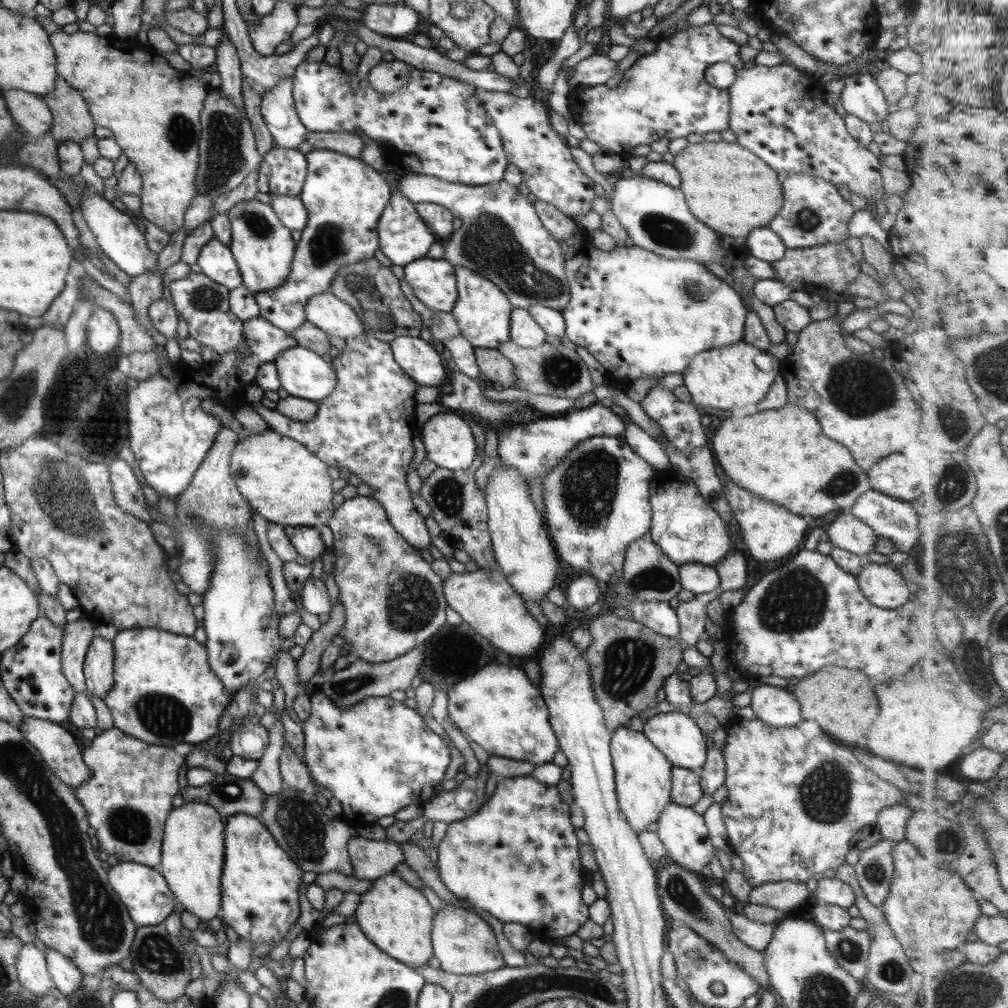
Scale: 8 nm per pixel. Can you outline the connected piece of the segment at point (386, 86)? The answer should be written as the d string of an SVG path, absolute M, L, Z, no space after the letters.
M396 59L392 62L381 61L368 74L370 83L368 88L380 94L394 94L408 83L410 68L409 65Z

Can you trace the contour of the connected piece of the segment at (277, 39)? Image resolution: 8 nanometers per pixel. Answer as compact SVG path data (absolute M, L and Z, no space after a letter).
M279 1L270 14L261 17L259 24L248 24L248 34L250 34L250 39L252 39L252 46L255 52L262 56L275 55L278 45L284 39L290 38L298 23L297 9L286 1Z

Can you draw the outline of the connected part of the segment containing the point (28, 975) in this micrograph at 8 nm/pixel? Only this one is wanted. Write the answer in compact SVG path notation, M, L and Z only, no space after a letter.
M33 943L23 945L19 954L18 971L23 988L30 990L36 997L44 996L55 987L46 957Z

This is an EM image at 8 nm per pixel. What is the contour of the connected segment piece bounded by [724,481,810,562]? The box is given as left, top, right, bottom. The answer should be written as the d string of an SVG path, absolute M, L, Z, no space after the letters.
M732 481L726 483L724 492L733 517L740 525L744 544L748 547L754 560L758 560L758 562L780 560L788 552L796 550L800 542L802 543L802 538L804 538L804 533L810 523L809 519L790 513L789 510L783 506L778 506L775 502L762 500Z

